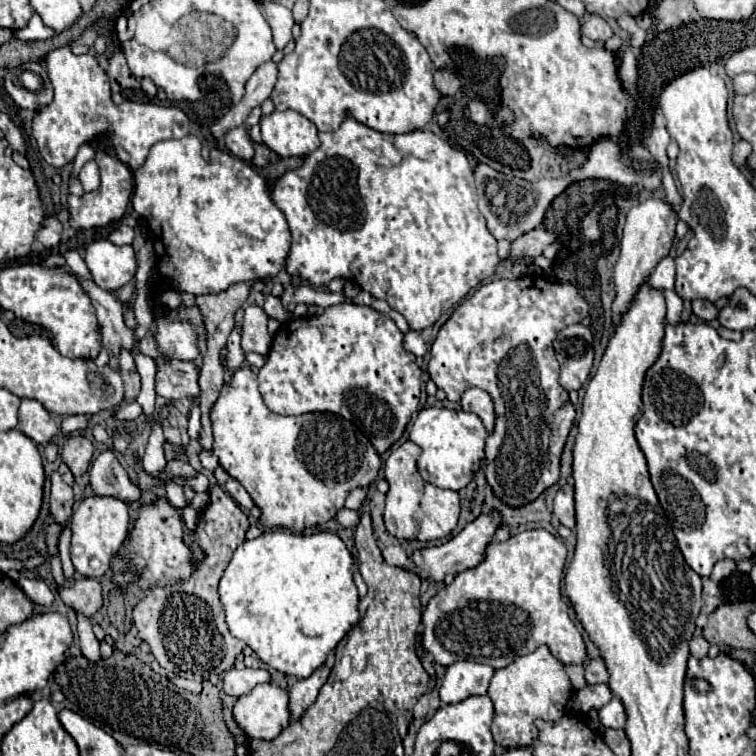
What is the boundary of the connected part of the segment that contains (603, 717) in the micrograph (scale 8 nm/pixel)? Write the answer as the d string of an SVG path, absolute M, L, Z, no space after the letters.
M612 697L612 701L606 703L598 711L598 715L600 715L600 723L606 729L624 729L624 725L626 725L626 713L624 713L622 701L618 697Z

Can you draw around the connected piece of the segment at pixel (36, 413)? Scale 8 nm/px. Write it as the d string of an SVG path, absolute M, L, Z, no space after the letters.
M22 399L18 409L18 429L40 445L50 443L58 433L50 413L36 399Z

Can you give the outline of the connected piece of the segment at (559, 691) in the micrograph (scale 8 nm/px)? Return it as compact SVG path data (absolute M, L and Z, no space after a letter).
M542 645L534 653L522 655L508 667L494 671L486 695L494 703L494 721L490 727L494 743L502 749L512 749L526 747L536 741L536 721L556 725L564 717L566 703L572 695L572 683L564 673L564 665L560 661L554 661L550 649Z

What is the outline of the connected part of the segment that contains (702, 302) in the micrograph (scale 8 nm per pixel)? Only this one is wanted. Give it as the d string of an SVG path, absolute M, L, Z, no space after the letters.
M696 299L696 301L692 301L692 313L694 313L700 321L710 323L710 321L718 319L720 309L718 309L712 301L708 301L708 299Z

